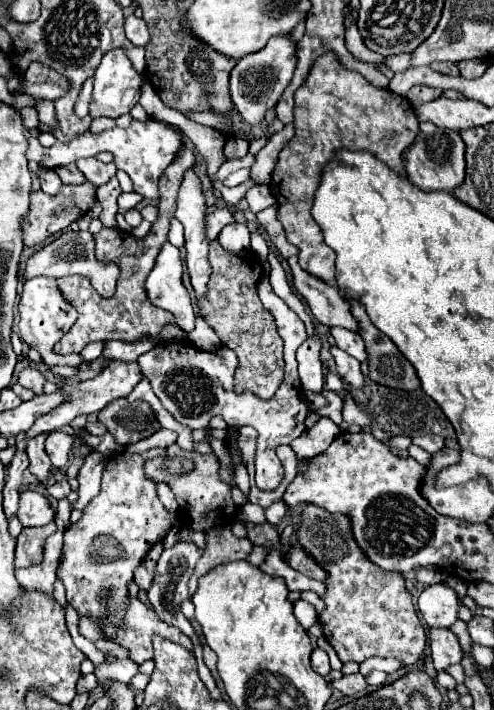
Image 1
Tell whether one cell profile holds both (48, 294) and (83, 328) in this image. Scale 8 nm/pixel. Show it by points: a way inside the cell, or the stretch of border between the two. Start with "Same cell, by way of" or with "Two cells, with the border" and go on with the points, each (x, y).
Two cells, with the border (57, 280), (62, 297), (77, 311), (77, 321), (54, 345), (53, 350), (54, 353), (64, 356), (80, 354)

